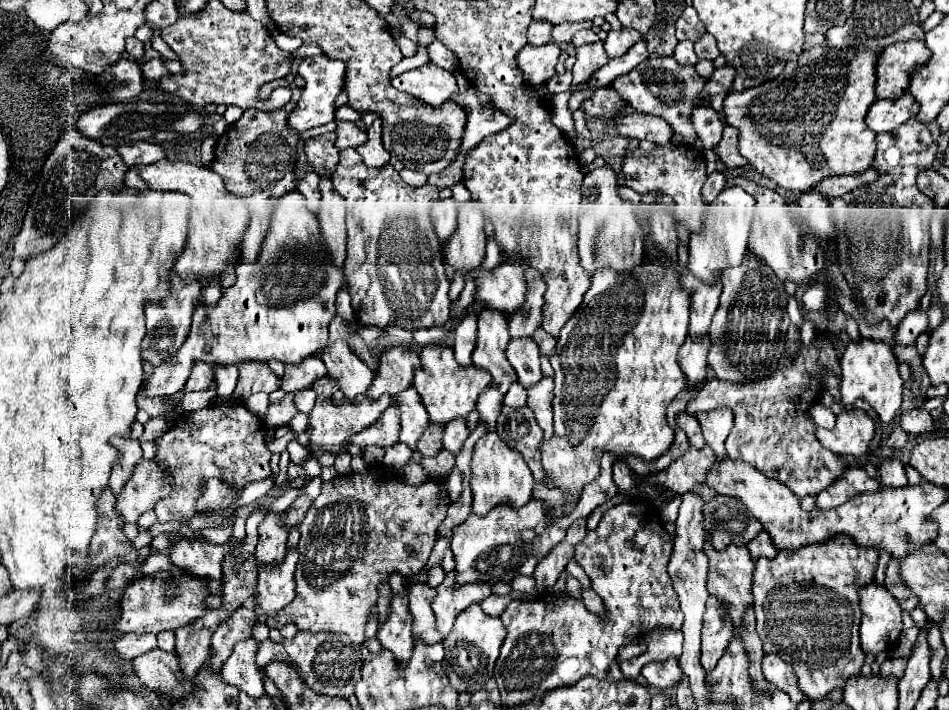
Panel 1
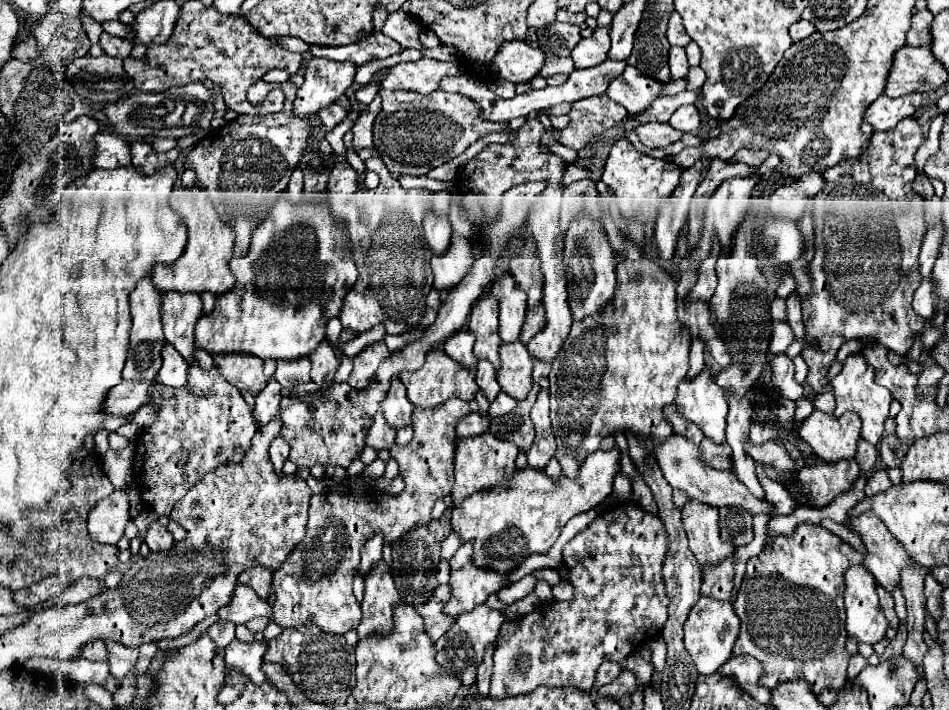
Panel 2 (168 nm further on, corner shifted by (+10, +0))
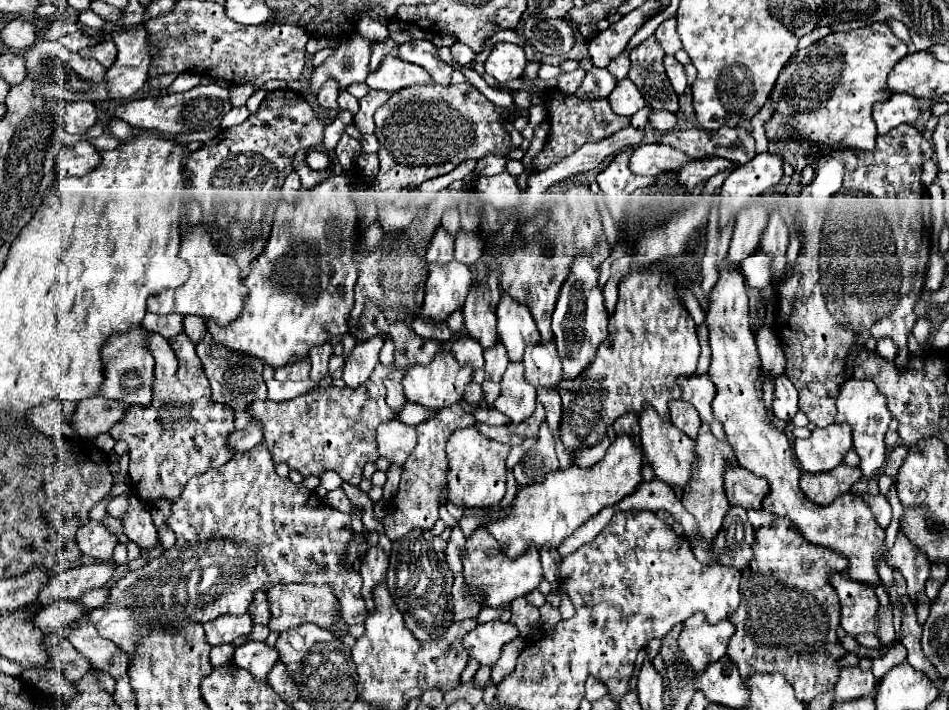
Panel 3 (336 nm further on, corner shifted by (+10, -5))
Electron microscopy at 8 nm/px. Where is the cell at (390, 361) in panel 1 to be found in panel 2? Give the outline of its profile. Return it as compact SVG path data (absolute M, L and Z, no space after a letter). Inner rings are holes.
M375 342L367 348L363 348L355 358L353 358L353 370L349 374L349 380L347 384L361 390L361 388L367 388L369 386L369 380L371 376L375 374L375 370L379 368L379 364L389 358L391 352L389 348L385 346L385 342Z

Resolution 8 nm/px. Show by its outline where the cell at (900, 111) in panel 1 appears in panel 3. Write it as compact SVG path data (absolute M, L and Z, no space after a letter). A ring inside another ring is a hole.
M891 95L887 101L873 105L873 121L877 123L877 133L885 135L901 123L913 123L919 115L919 99L913 95Z

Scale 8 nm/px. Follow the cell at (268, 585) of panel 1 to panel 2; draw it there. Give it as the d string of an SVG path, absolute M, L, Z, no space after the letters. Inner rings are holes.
M239 584L231 604L225 606L217 616L223 622L245 624L245 622L249 622L251 618L257 618L257 616L271 618L271 606L267 604L267 600L261 600L251 588Z

